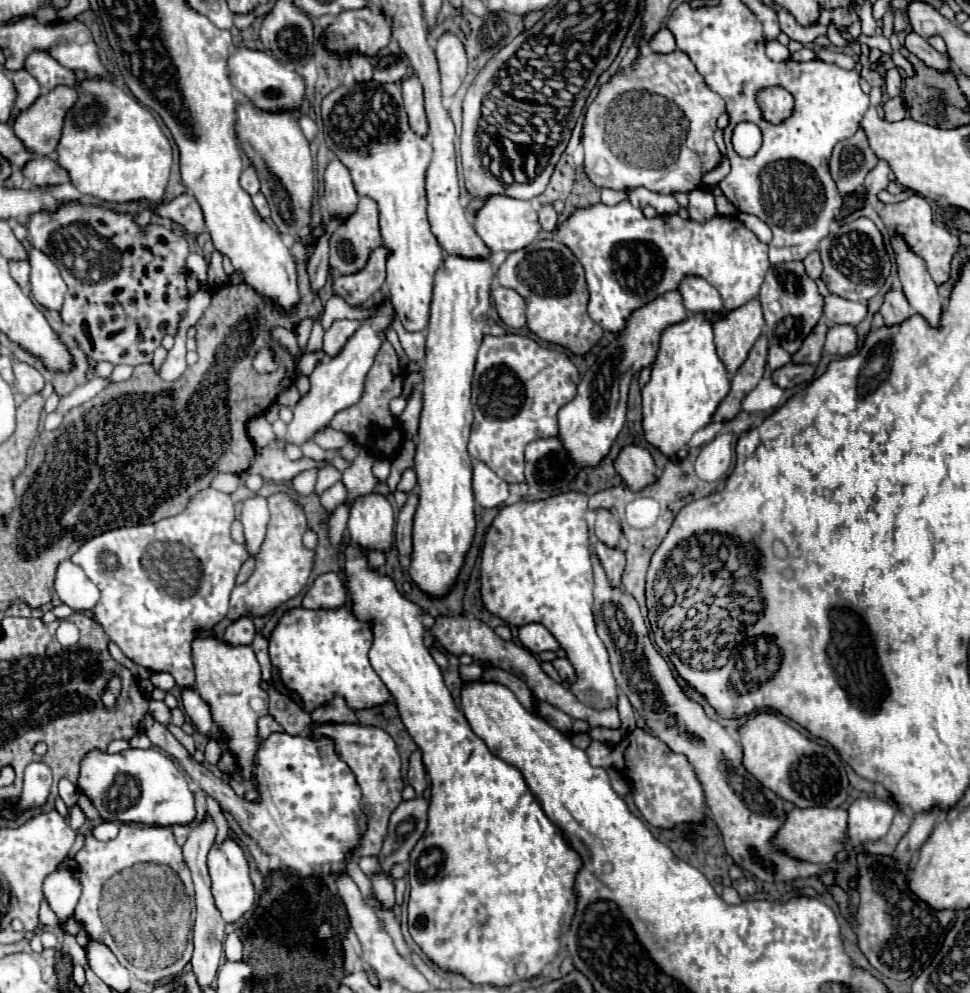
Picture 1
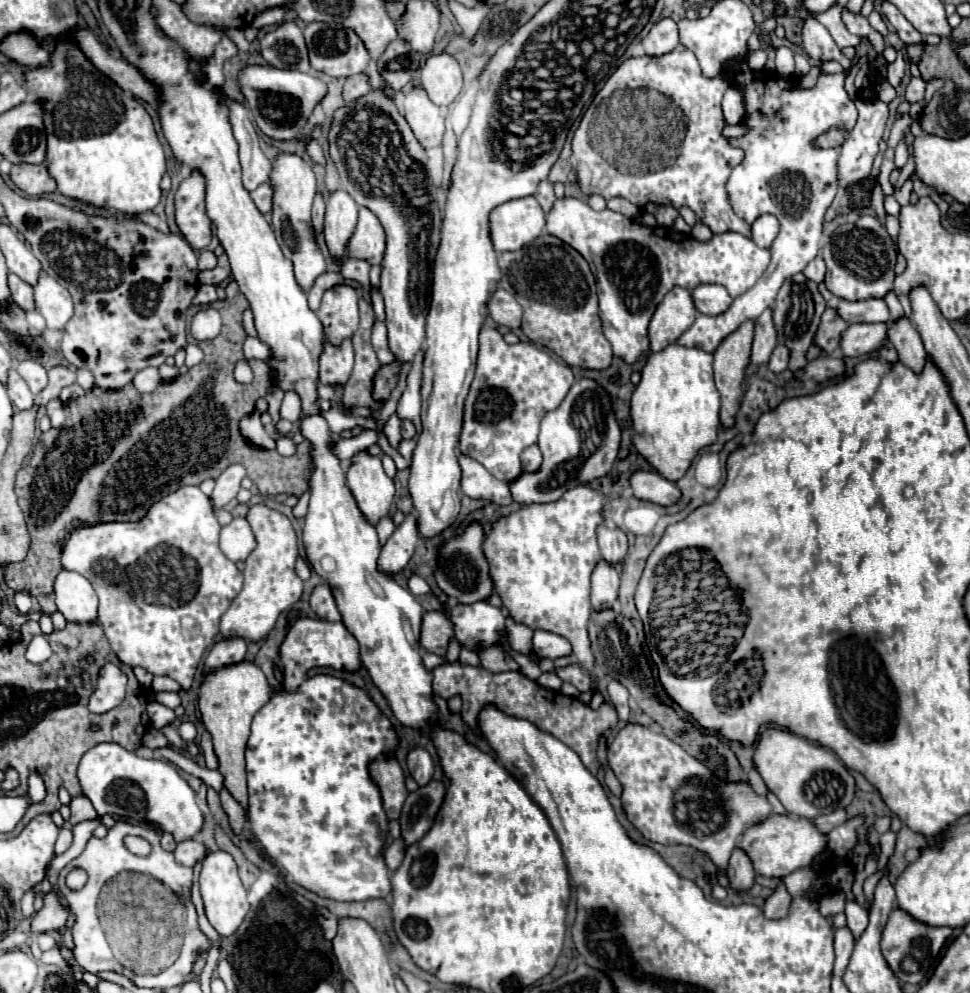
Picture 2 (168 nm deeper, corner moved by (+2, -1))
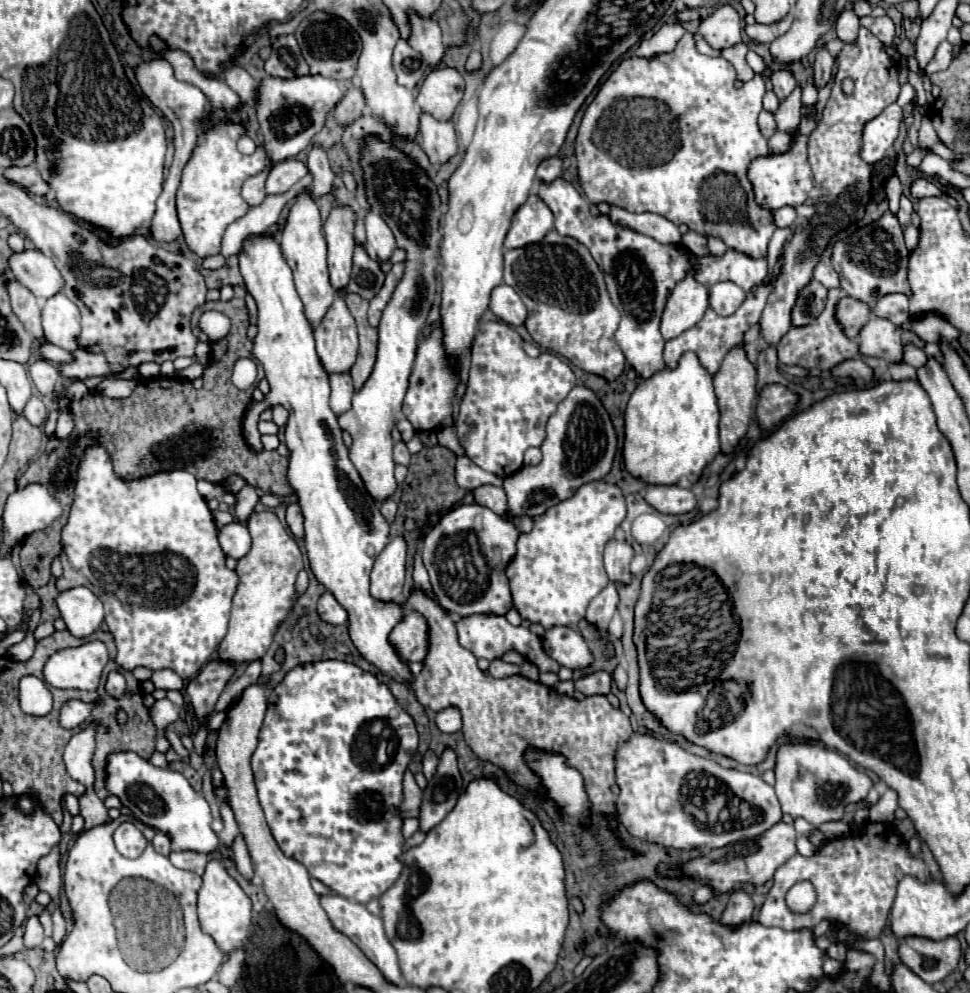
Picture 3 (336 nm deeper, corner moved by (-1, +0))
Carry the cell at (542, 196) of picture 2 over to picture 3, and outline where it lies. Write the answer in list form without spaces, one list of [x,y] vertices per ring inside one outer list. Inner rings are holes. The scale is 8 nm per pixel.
[[[551,157],[537,167],[537,181],[541,181],[541,183],[551,183],[559,175],[561,175],[561,159],[559,157]]]

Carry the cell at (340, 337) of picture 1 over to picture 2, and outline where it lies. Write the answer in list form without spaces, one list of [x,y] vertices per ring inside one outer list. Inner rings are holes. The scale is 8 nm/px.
[[[344,340],[340,346],[326,342],[320,358],[320,382],[328,386],[344,386],[354,366],[352,342]]]

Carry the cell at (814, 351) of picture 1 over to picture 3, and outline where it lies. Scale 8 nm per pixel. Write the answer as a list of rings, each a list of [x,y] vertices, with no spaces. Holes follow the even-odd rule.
[[[851,297],[839,299],[835,319],[849,339],[857,339],[859,329],[869,321],[869,317],[871,317],[871,307],[867,303],[859,303],[857,299]]]

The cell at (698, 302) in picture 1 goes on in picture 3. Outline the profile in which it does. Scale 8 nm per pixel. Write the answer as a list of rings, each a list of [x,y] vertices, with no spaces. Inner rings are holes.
[[[731,281],[709,285],[709,307],[719,315],[731,315],[739,309],[739,303],[743,303],[743,295],[745,291]]]

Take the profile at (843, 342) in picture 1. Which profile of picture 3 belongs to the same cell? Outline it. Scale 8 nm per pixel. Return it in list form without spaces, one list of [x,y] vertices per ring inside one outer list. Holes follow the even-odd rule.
[[[871,317],[859,331],[859,351],[867,357],[879,357],[887,363],[901,361],[901,329],[887,319]]]

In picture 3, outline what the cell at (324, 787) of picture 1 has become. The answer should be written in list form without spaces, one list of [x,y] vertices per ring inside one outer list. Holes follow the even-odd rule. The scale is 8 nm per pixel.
[[[319,661],[319,663],[307,663],[307,665],[299,665],[293,671],[289,671],[285,675],[285,679],[271,691],[269,695],[269,707],[259,731],[259,741],[253,757],[251,757],[251,765],[254,773],[257,794],[261,807],[265,809],[265,819],[267,825],[271,829],[273,839],[277,841],[279,849],[303,863],[309,871],[309,875],[313,879],[319,879],[321,883],[325,883],[335,895],[359,901],[359,903],[367,903],[375,897],[381,897],[399,877],[403,865],[399,861],[401,853],[403,853],[403,835],[401,835],[401,817],[399,817],[399,803],[403,801],[403,793],[401,793],[401,779],[403,779],[403,771],[407,769],[411,755],[417,751],[417,729],[413,719],[397,705],[395,697],[391,695],[389,687],[385,683],[381,683],[375,675],[359,669],[353,663],[345,663],[345,661]]]

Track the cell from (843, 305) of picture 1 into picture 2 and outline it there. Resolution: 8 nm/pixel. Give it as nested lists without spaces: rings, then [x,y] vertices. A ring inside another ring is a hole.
[[[840,300],[836,310],[850,324],[854,324],[854,322],[888,322],[890,320],[890,310],[884,300],[860,300],[860,302]]]

